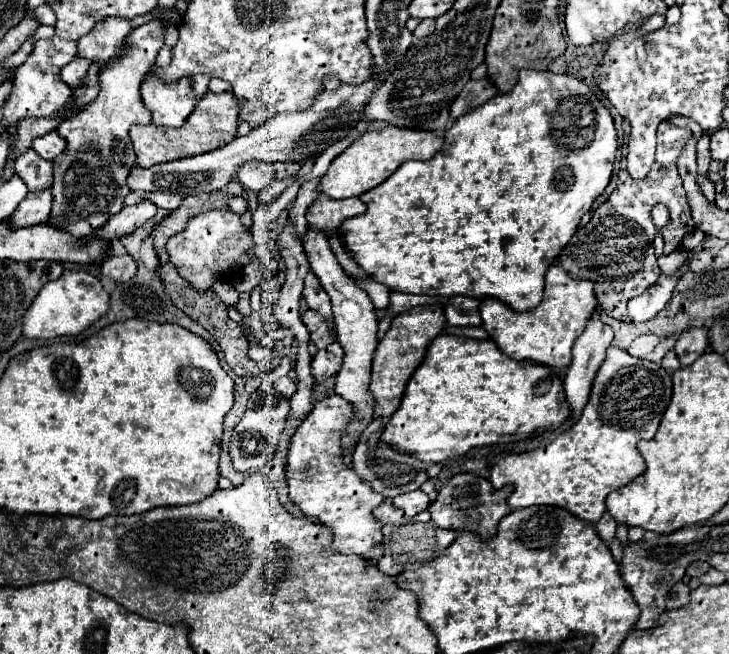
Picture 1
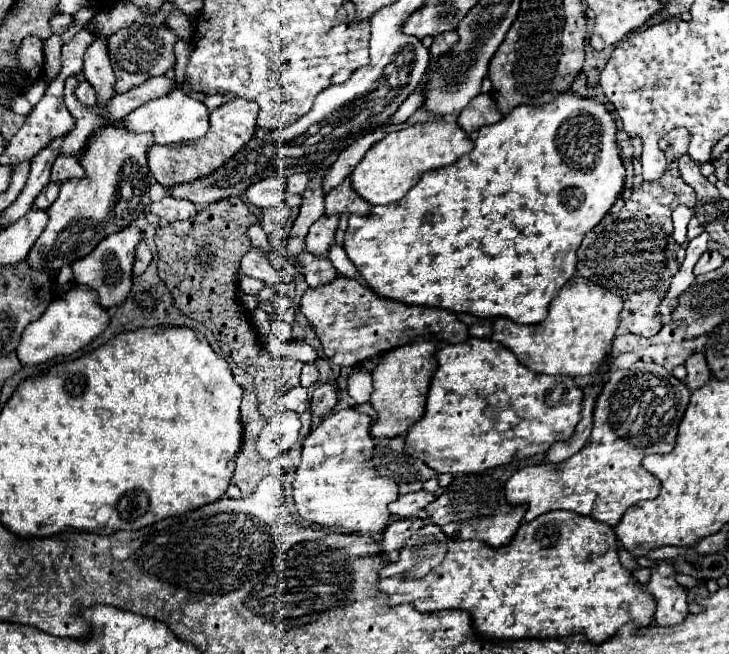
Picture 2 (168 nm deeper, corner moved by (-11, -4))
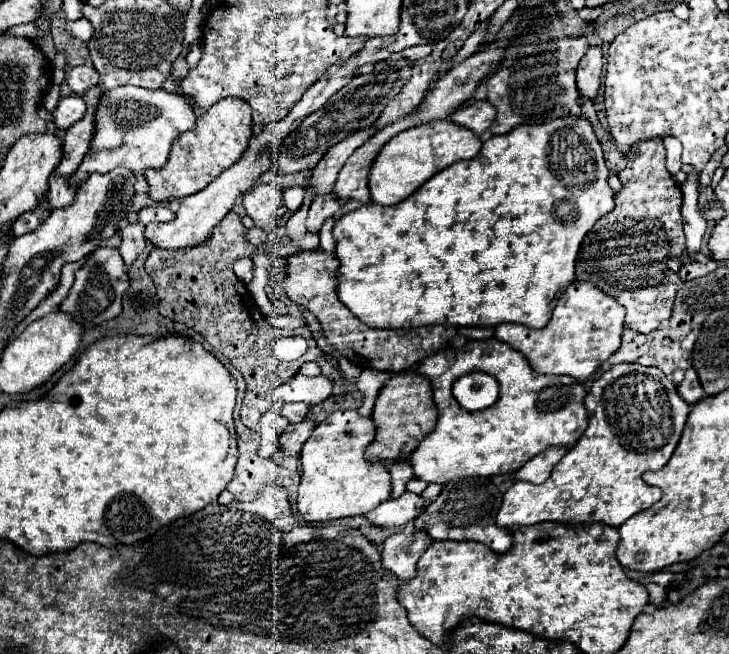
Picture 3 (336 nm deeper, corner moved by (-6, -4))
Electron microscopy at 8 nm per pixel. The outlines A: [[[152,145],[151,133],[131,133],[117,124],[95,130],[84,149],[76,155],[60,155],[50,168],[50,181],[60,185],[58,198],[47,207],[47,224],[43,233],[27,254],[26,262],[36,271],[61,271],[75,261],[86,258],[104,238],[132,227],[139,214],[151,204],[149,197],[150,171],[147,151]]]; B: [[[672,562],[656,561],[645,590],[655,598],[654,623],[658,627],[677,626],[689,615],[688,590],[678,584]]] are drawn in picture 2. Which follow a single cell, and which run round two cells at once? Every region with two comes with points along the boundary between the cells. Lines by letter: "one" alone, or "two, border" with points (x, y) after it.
A: two, border (77, 156), (83, 170), (83, 176), (67, 179), (60, 185)
B: one

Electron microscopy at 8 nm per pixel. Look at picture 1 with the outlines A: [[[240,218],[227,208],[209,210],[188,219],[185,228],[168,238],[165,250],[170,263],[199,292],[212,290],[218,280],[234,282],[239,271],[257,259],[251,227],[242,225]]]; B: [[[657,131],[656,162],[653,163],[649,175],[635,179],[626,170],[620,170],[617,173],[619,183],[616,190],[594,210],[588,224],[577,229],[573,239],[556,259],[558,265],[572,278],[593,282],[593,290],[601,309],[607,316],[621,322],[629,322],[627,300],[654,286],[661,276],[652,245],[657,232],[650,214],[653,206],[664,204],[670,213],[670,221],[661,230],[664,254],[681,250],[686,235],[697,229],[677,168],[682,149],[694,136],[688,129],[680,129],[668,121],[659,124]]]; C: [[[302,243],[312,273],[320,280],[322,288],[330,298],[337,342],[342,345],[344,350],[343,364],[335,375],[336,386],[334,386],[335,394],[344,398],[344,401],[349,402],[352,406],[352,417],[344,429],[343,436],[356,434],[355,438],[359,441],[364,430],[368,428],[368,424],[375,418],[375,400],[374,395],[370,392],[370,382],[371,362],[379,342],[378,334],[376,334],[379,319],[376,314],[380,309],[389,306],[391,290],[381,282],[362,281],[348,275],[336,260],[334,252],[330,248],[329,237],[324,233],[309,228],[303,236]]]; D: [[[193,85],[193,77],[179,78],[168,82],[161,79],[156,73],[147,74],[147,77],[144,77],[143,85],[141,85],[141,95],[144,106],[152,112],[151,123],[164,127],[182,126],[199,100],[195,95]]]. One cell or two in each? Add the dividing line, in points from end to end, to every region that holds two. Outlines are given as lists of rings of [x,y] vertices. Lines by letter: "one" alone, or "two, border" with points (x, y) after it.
A: one
B: one
C: two, border (357, 279), (356, 282), (367, 293), (377, 310)
D: one

